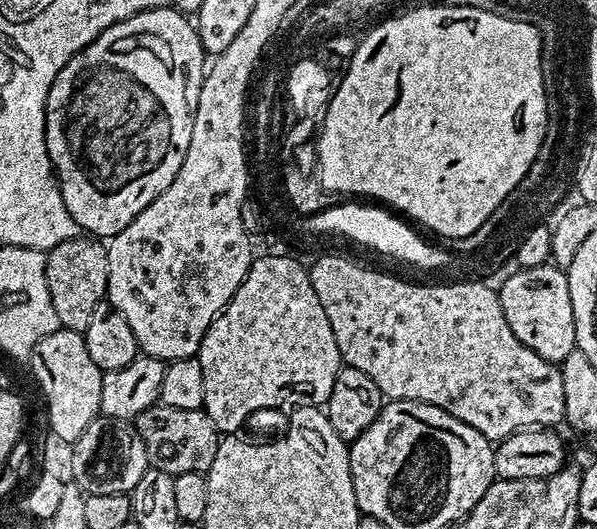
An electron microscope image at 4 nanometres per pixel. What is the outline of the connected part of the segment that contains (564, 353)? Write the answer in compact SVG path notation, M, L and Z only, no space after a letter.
M546 265L538 267L538 275L522 279L510 295L506 295L504 319L508 321L509 332L515 340L535 358L541 359L546 366L562 371L566 360L576 347L574 334L574 314L572 307L566 307L566 292L562 283L554 275L546 275Z

